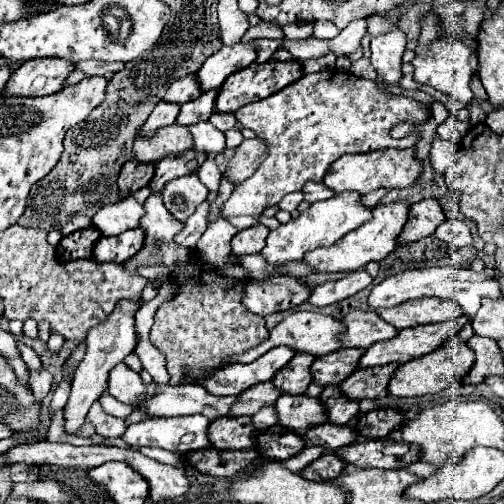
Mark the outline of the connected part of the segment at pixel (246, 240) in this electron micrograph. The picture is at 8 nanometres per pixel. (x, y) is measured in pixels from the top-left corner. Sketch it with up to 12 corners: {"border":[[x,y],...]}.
{"border":[[262,224],[232,238],[234,254],[254,254],[266,246],[270,230]]}

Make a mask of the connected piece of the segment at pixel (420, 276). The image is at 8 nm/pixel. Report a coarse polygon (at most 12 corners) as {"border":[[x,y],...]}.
{"border":[[414,268],[376,284],[372,308],[422,296],[452,298],[474,316],[480,298],[502,296],[470,268]]}

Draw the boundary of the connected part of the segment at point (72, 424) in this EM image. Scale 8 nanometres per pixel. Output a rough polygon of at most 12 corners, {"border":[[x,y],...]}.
{"border":[[120,300],[88,332],[64,426],[74,434],[106,390],[108,372],[134,350],[138,302]]}

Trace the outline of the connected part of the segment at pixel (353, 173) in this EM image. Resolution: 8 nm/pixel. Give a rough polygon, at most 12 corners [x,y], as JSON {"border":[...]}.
{"border":[[408,150],[344,154],[322,182],[336,194],[406,188],[422,162]]}

